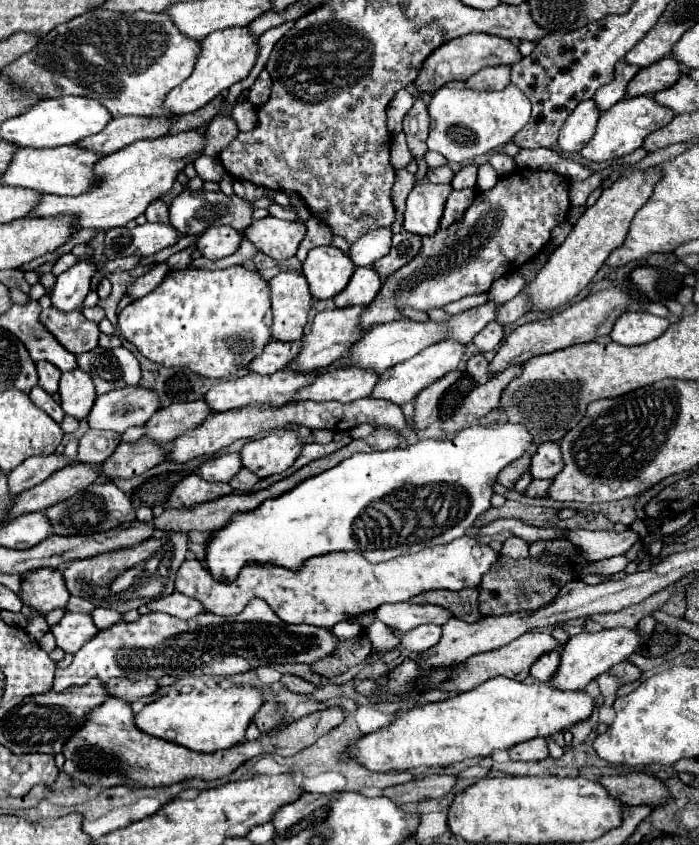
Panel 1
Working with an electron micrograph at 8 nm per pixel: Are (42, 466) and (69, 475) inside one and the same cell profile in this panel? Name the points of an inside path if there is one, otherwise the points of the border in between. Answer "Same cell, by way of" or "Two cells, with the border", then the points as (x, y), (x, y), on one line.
Two cells, with the border (15, 497), (41, 484), (54, 472), (61, 470), (69, 463)

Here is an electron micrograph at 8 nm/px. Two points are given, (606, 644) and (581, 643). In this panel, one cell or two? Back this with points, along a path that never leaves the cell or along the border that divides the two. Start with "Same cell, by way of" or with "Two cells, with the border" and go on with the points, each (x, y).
Same cell, by way of (593, 641)

